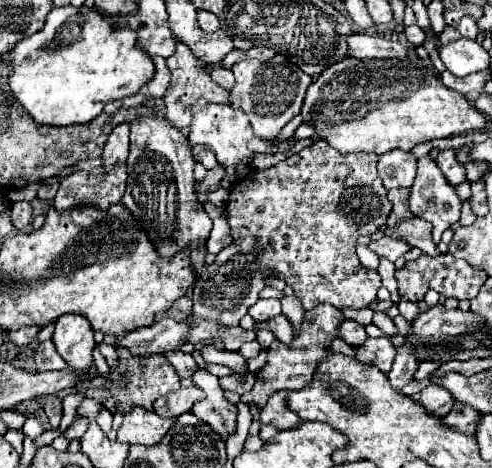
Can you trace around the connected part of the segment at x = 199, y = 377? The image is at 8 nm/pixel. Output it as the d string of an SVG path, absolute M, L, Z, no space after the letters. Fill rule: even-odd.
M196 368L192 382L206 392L206 398L196 402L192 412L226 440L236 430L236 406L226 400L224 390L218 384L218 376L208 374L204 368Z

